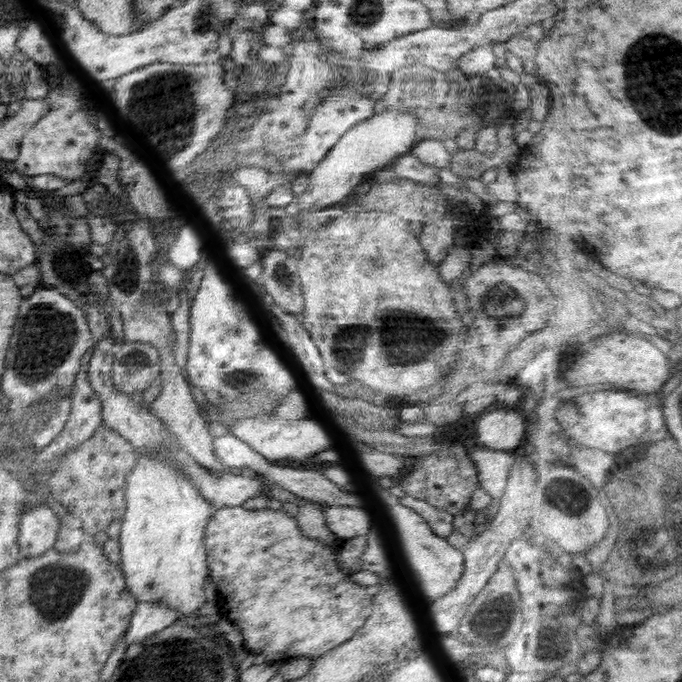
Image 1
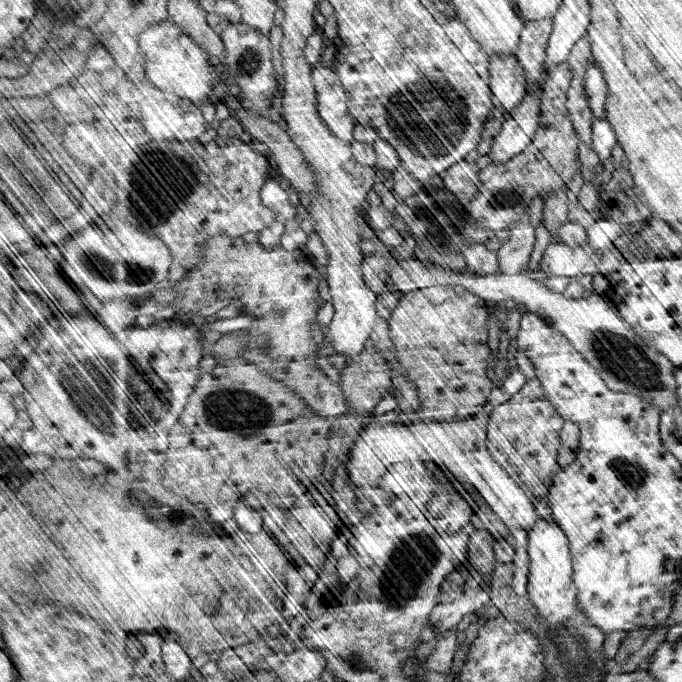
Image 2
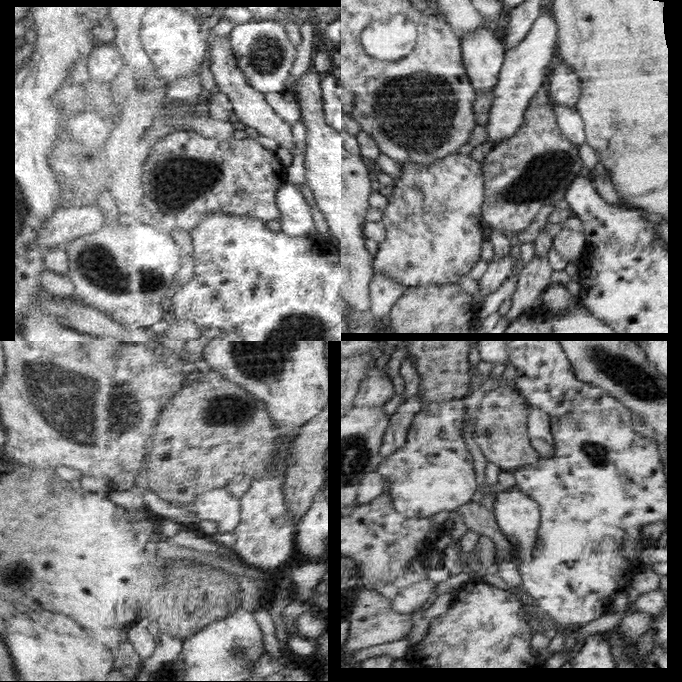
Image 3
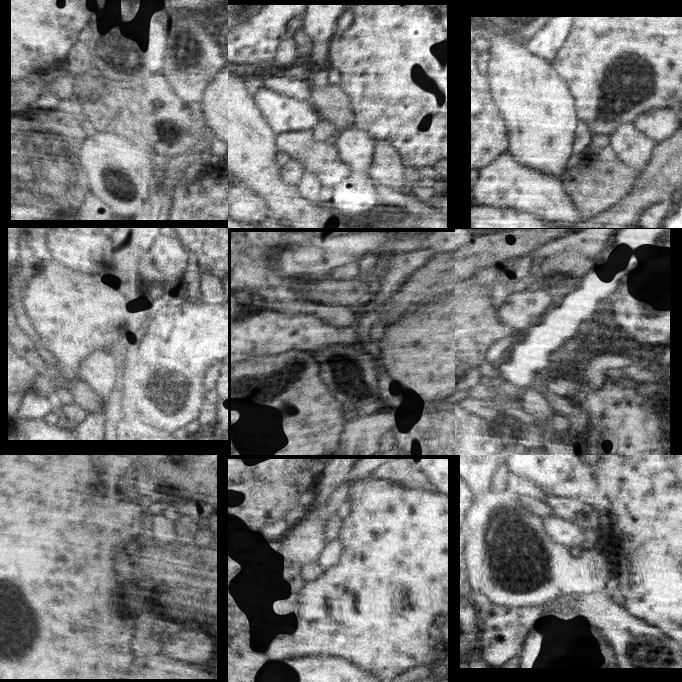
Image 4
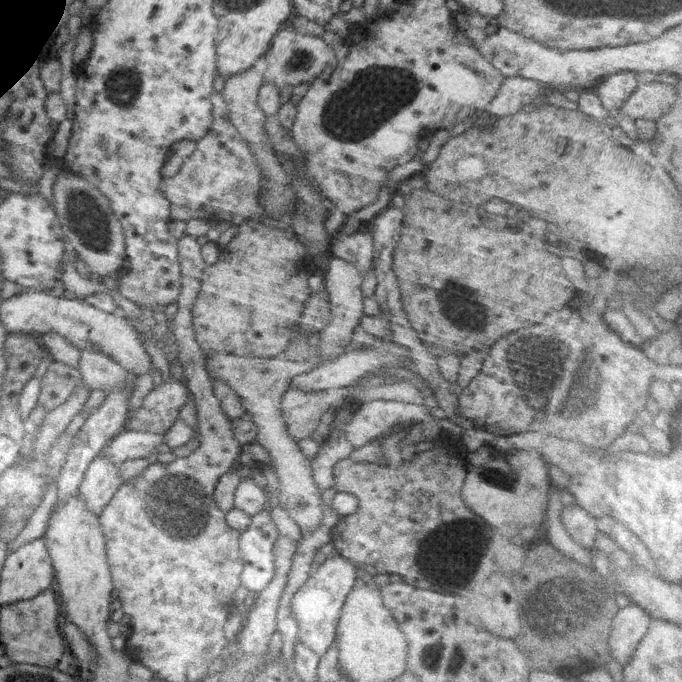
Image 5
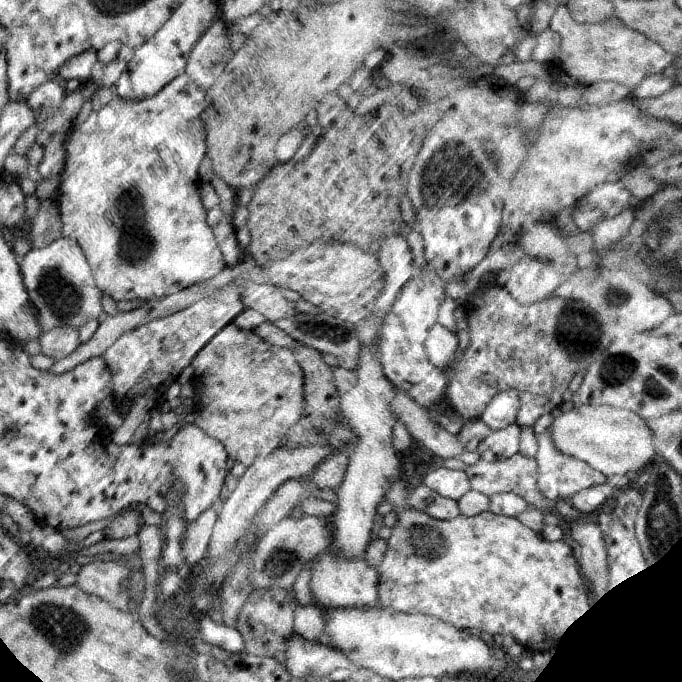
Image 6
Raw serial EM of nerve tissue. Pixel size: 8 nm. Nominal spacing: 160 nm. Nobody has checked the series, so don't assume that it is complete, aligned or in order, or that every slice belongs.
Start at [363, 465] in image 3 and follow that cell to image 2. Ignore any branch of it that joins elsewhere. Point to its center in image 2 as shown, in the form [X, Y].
[462, 447]

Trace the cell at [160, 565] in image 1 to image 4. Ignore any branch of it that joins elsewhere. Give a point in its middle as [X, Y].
[541, 109]

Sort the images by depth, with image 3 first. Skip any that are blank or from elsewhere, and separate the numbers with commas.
3, 2, 5, 6, 4, 1

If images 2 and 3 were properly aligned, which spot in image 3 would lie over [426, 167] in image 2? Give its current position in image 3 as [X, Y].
[418, 168]

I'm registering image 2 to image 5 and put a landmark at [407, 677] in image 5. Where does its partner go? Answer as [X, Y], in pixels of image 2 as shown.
[148, 58]

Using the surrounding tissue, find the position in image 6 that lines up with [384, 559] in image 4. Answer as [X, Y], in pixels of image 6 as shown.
[155, 223]

